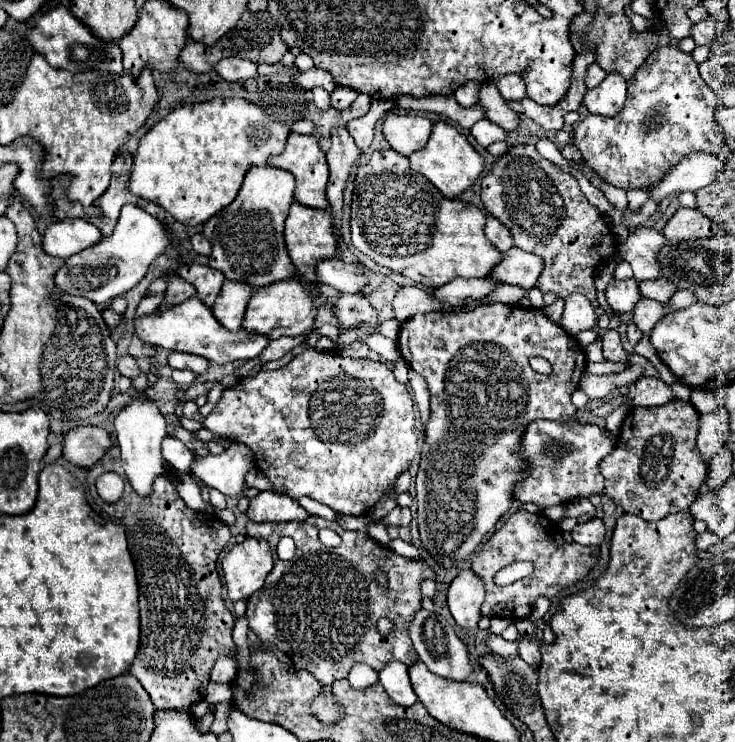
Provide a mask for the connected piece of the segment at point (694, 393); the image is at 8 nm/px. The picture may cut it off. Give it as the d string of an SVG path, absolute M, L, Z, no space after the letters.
M691 390L691 404L701 412L701 414L709 414L719 406L719 400L715 398L713 392L707 390Z

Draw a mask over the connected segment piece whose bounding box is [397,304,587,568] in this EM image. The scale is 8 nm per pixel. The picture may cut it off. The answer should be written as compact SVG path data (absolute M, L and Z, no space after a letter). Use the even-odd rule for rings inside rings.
M505 304L477 306L463 314L415 314L403 322L397 344L409 368L427 380L431 392L431 416L425 422L425 444L421 448L421 464L415 480L419 534L425 550L441 566L451 568L475 552L483 536L493 530L497 520L511 508L515 484L527 478L529 464L519 456L527 424L541 418L565 424L575 416L577 408L571 402L571 394L579 386L587 358L581 344L557 322L541 314L541 310ZM531 356L549 360L553 374L543 376L531 370Z

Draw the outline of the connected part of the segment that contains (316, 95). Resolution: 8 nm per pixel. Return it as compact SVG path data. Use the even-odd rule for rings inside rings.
M313 88L313 102L319 110L329 110L331 108L331 96L323 88Z

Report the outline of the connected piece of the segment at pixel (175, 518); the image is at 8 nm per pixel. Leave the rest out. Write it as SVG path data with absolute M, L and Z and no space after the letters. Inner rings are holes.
M113 446L87 474L87 484L99 508L119 518L127 530L129 552L137 568L139 608L141 608L141 640L135 662L129 672L149 692L157 710L187 710L205 698L209 672L223 652L231 652L237 664L237 646L233 642L233 616L219 612L221 580L217 574L217 556L227 546L229 526L217 518L187 508L175 492L175 486L157 478L153 494L141 498L125 484L119 502L107 504L95 490L95 480L103 472L123 474L119 448Z

